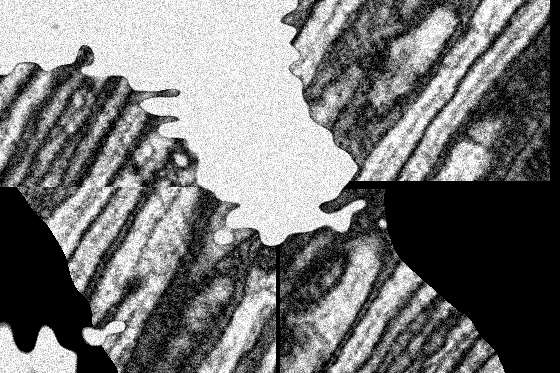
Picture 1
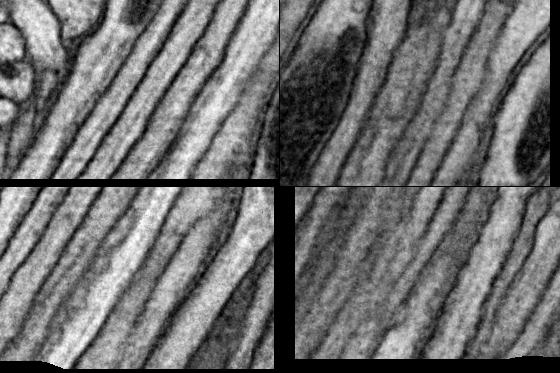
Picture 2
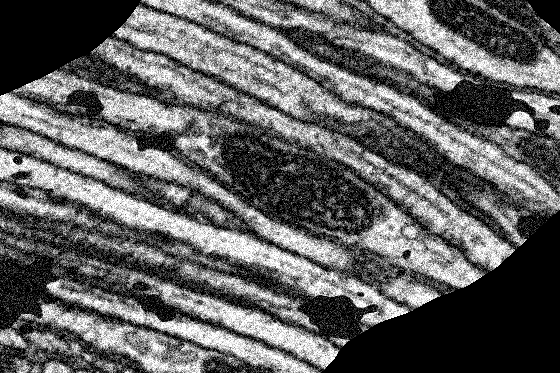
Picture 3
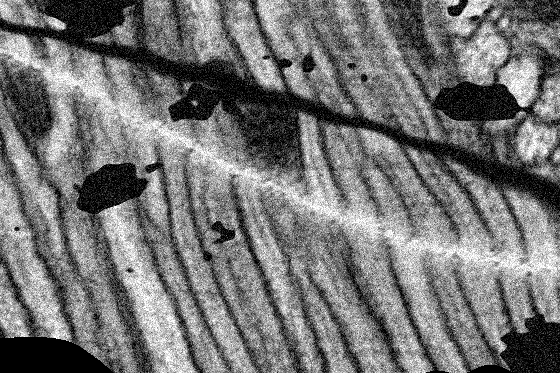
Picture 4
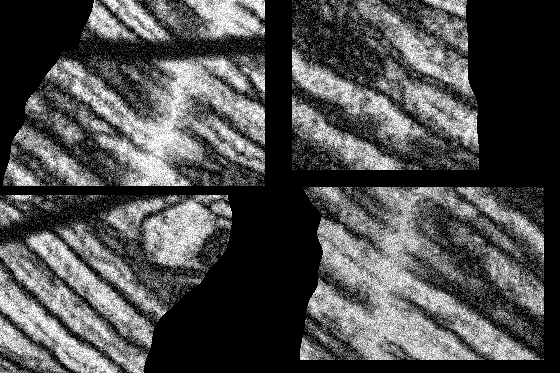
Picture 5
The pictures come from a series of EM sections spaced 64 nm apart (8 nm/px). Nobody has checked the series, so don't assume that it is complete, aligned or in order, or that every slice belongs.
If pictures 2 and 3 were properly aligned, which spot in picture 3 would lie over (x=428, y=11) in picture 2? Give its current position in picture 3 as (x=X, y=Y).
(x=458, y=183)

